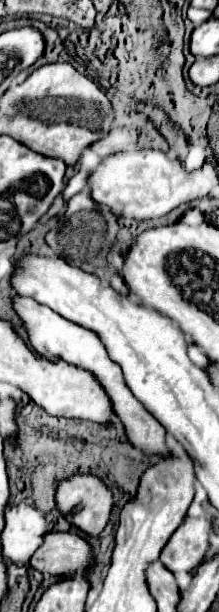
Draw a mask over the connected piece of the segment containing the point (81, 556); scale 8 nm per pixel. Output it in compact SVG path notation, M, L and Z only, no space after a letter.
M50 531L42 537L38 551L30 559L32 569L48 575L74 575L76 571L88 573L92 565L94 565L94 559L92 559L90 545L82 537L78 537L76 533L56 533L56 531Z

